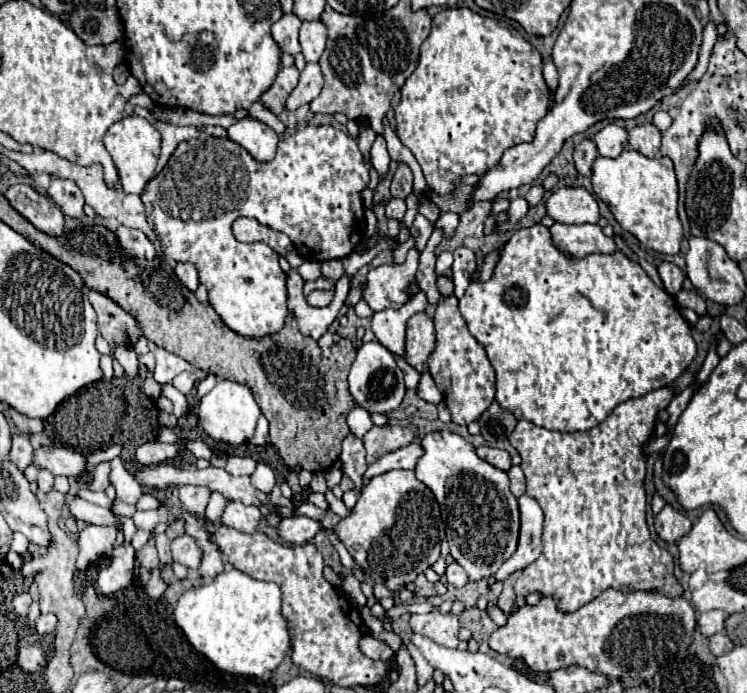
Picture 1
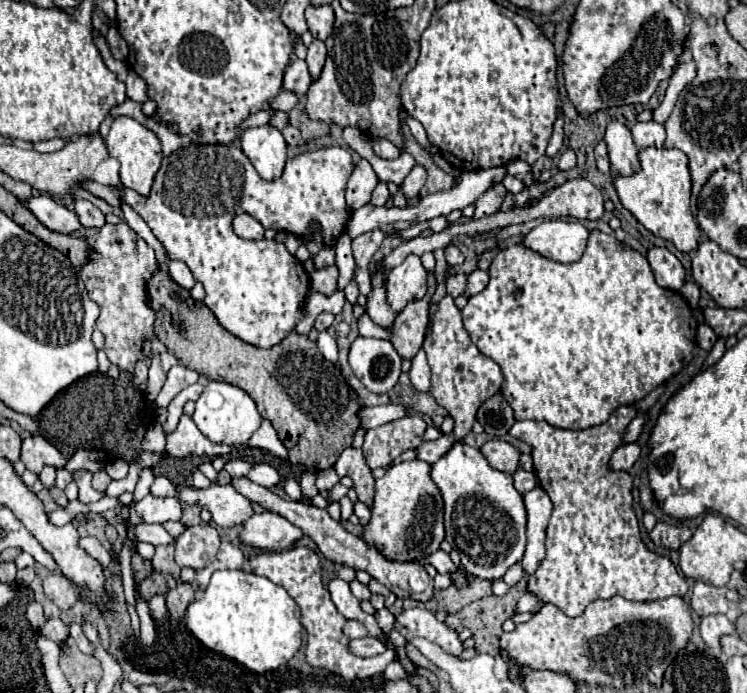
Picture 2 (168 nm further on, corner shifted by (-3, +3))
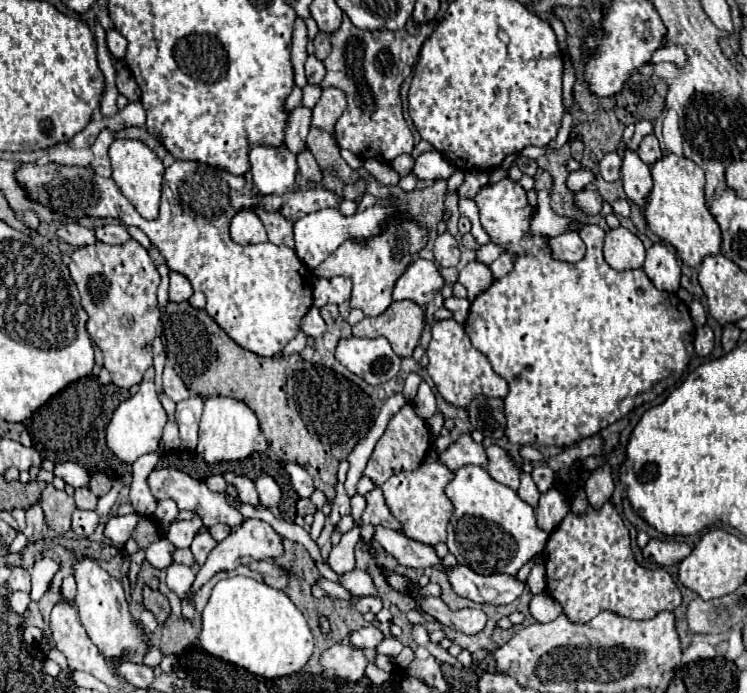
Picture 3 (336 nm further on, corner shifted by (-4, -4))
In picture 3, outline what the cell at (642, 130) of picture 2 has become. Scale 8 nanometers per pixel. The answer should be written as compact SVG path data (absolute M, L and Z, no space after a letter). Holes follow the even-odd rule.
M654 133L646 135L646 137L640 141L640 147L638 147L636 153L638 153L640 159L642 159L644 163L648 163L648 165L652 165L656 159L660 159L660 157L662 157L662 151L660 151L660 143L658 143L656 135L654 135Z

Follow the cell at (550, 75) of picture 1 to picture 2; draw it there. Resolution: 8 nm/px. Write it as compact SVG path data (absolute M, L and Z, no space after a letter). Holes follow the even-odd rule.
M561 114L559 120L555 122L555 130L553 130L553 136L551 136L551 140L549 140L549 146L547 146L545 156L547 156L547 158L553 158L553 156L561 150L561 146L563 146L563 114Z

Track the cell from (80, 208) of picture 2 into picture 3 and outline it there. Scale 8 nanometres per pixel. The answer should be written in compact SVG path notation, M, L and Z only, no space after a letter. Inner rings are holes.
M102 225L102 227L96 227L94 233L96 233L96 239L102 243L124 243L126 239L130 239L124 225Z

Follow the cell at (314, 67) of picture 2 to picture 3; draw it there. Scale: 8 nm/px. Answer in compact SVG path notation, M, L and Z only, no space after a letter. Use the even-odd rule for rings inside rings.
M318 33L314 39L314 55L316 59L324 61L330 55L330 37L324 33Z

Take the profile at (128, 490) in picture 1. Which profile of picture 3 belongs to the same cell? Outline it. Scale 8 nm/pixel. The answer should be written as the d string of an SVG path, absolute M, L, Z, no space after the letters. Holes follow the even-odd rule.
M164 499L164 501L158 501L158 507L156 507L156 513L154 513L158 519L164 519L166 525L170 525L176 515L178 515L178 507L172 499Z

